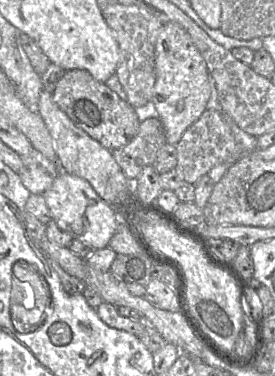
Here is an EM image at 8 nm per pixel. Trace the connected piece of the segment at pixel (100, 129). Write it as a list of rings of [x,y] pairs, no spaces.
[[[66,71],[57,82],[52,96],[58,107],[78,128],[111,152],[126,146],[138,134],[141,122],[135,108],[121,99],[105,83],[97,81],[88,71]]]

